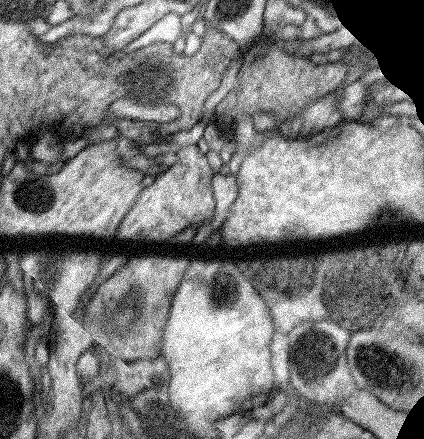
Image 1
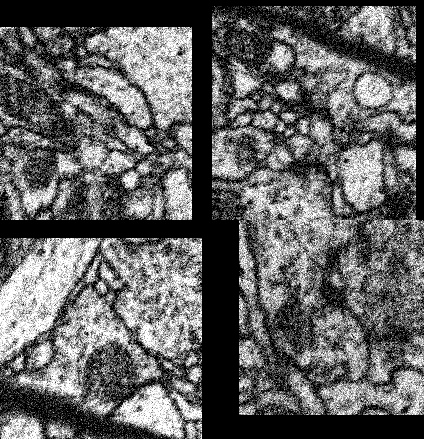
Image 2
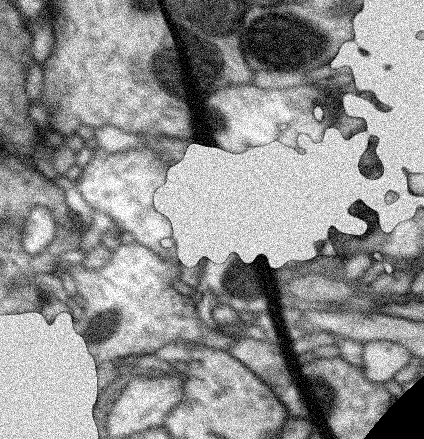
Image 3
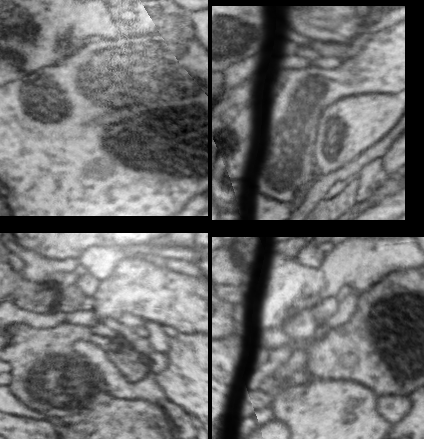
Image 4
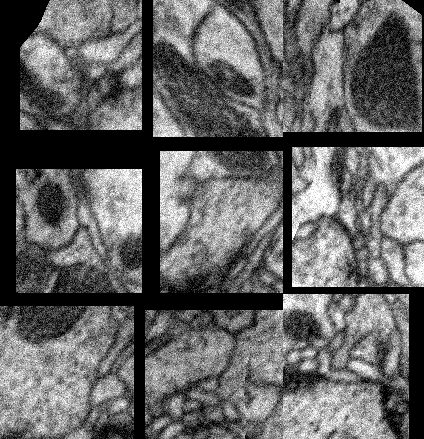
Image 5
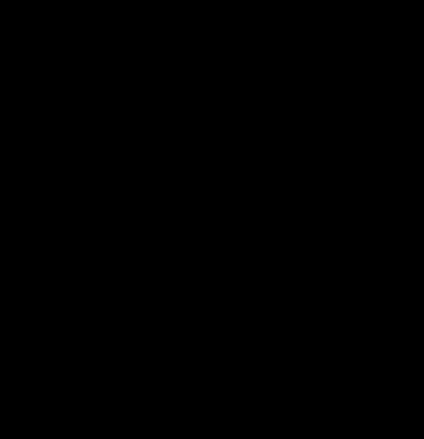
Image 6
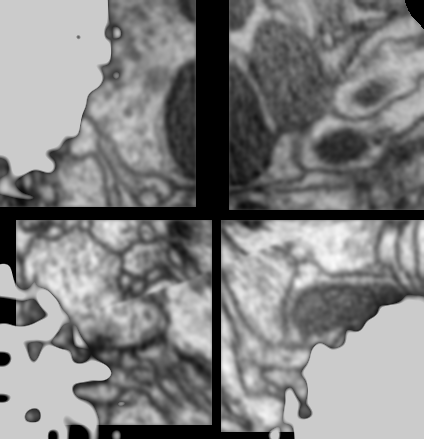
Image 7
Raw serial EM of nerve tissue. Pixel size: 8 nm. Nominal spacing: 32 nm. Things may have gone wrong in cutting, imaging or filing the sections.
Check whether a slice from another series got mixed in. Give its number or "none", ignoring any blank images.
2

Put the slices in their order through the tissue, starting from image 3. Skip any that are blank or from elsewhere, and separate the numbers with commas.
3, 1, 4, 7, 5

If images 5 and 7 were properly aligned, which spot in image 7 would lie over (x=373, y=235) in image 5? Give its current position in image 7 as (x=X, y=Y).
(x=128, y=379)

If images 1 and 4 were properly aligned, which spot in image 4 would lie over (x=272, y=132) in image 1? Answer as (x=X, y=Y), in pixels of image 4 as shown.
(x=15, y=247)

